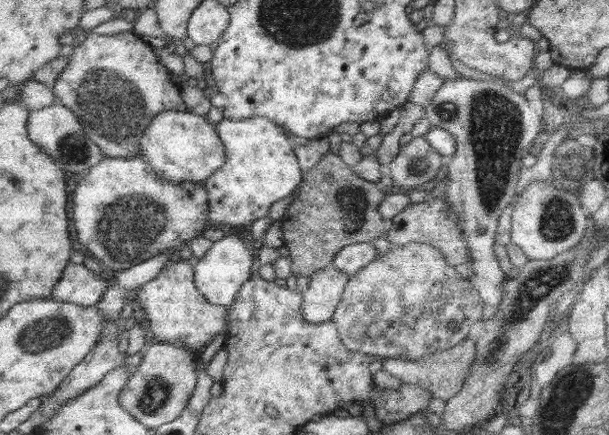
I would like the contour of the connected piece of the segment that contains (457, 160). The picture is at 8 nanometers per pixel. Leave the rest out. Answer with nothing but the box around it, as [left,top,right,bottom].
[425,73,544,308]

